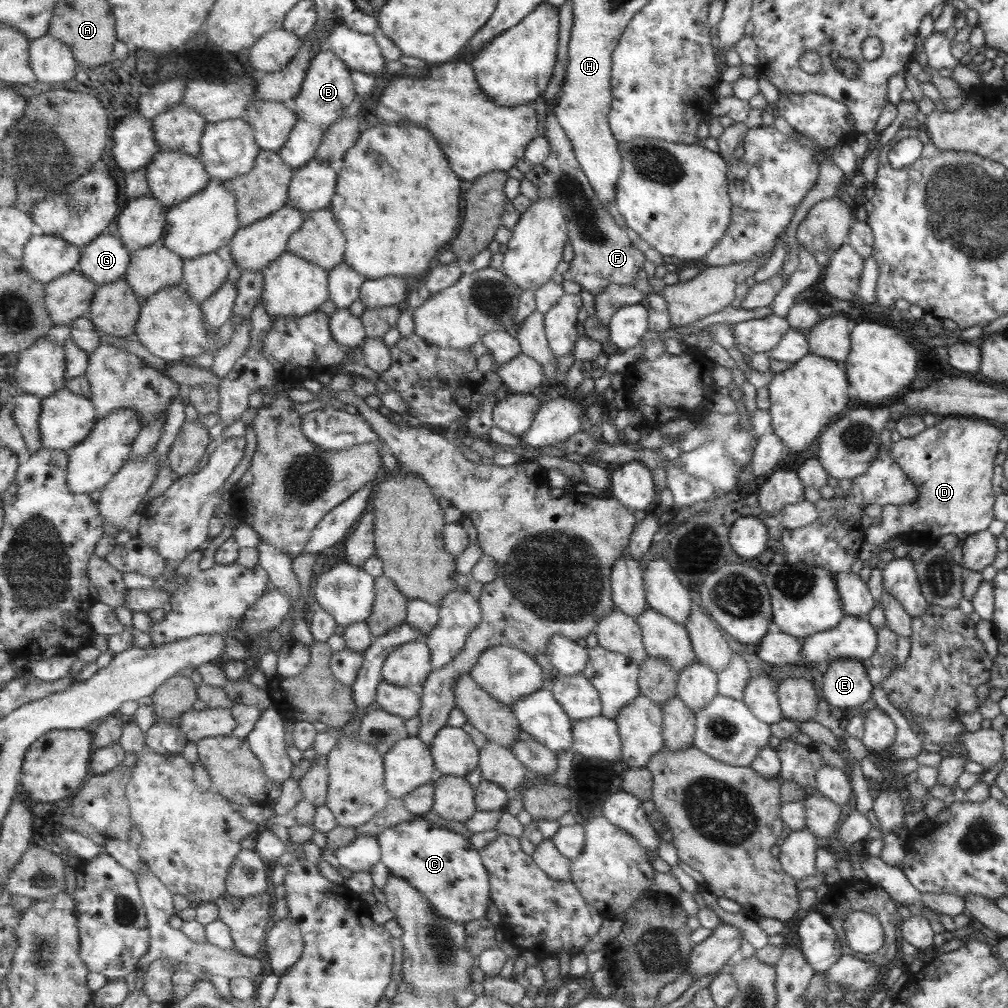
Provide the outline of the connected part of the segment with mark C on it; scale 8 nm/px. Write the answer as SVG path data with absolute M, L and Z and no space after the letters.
M419 817L384 830L377 836L382 848L380 860L389 875L409 881L445 919L467 923L487 916L492 886L480 851L461 834L431 824Z

